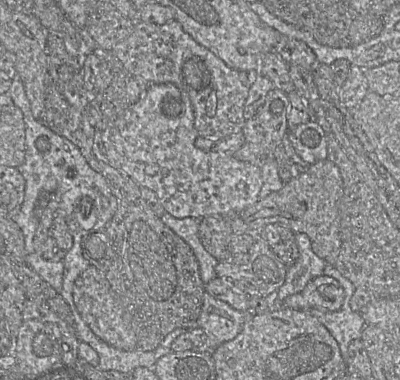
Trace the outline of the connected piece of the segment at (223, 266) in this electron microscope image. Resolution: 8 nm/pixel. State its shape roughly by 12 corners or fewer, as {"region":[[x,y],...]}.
{"region":[[262,238],[247,263],[221,260],[216,275],[253,297],[277,294],[287,265]]}

